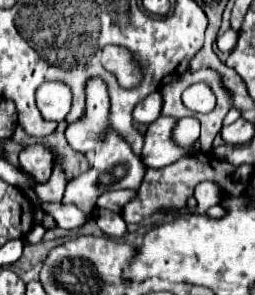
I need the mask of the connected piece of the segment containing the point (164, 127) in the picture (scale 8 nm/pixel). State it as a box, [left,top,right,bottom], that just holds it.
[141,115,199,168]

